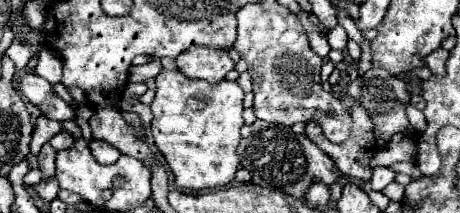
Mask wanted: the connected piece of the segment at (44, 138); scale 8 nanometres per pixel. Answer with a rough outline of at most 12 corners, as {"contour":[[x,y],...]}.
{"contour":[[38,116],[32,142],[32,154],[38,154],[60,130],[60,122]]}

